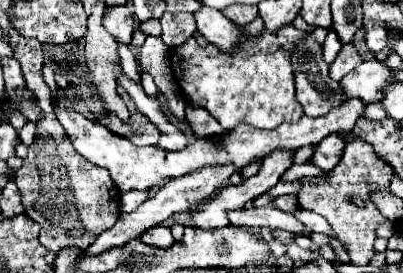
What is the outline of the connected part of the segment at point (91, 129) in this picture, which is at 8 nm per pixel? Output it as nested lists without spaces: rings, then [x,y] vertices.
[[[351,98],[343,106],[333,108],[329,114],[319,116],[319,118],[301,116],[297,122],[281,124],[273,130],[257,130],[253,126],[241,124],[241,126],[235,126],[233,130],[225,130],[225,142],[205,142],[205,138],[195,138],[191,144],[185,146],[185,150],[177,150],[177,152],[173,152],[173,150],[167,152],[167,150],[161,150],[159,146],[135,146],[125,136],[113,134],[103,124],[93,122],[73,110],[55,108],[55,114],[57,114],[57,120],[61,122],[61,126],[65,128],[67,136],[71,138],[75,150],[83,158],[87,158],[89,162],[93,162],[101,168],[107,168],[115,186],[119,188],[119,192],[127,192],[127,190],[147,190],[151,186],[161,186],[163,180],[167,180],[167,178],[191,174],[191,172],[197,172],[197,170],[201,170],[205,166],[213,166],[213,164],[233,162],[233,166],[243,168],[243,166],[253,164],[259,158],[265,158],[273,150],[297,150],[301,146],[317,144],[327,134],[347,134],[353,130],[357,118],[363,116],[365,108],[367,108],[365,102],[361,102],[359,98]]]

